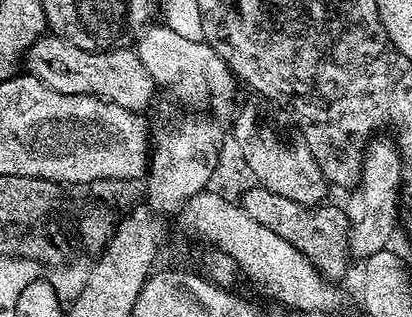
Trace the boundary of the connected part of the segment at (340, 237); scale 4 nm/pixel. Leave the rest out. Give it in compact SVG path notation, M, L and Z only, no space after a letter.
M255 184L254 189L247 191L240 197L242 210L249 217L256 219L268 231L276 231L280 239L288 239L298 247L298 250L307 257L316 267L321 277L325 277L331 283L338 280L346 273L346 264L352 261L350 255L350 220L346 217L345 208L338 209L331 203L323 203L317 207L292 203L292 199L284 199L284 195L276 195L268 191L264 186Z

